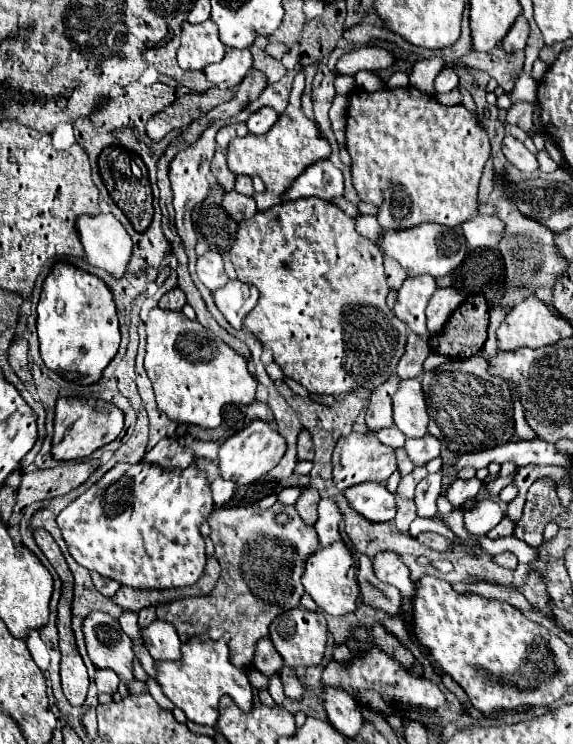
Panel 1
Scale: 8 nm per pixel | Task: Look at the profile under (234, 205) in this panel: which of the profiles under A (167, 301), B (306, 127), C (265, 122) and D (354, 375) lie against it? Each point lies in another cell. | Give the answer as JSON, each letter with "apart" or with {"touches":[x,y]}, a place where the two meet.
{"A":"apart","B":{"touches":[255,203]},"C":"apart","D":{"touches":[248,218]}}

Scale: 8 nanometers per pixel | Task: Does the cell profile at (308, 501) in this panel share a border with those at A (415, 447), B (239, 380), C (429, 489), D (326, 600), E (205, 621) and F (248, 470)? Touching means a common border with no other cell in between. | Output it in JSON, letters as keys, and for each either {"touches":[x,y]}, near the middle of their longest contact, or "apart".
{"A":"apart","B":"apart","C":"apart","D":"apart","E":{"touches":[301,517]},"F":"apart"}

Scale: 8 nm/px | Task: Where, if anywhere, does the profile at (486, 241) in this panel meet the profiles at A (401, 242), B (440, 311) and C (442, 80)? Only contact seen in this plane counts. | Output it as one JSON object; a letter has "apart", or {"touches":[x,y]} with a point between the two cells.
{"A":{"touches":[464,237]},"B":"apart","C":"apart"}

